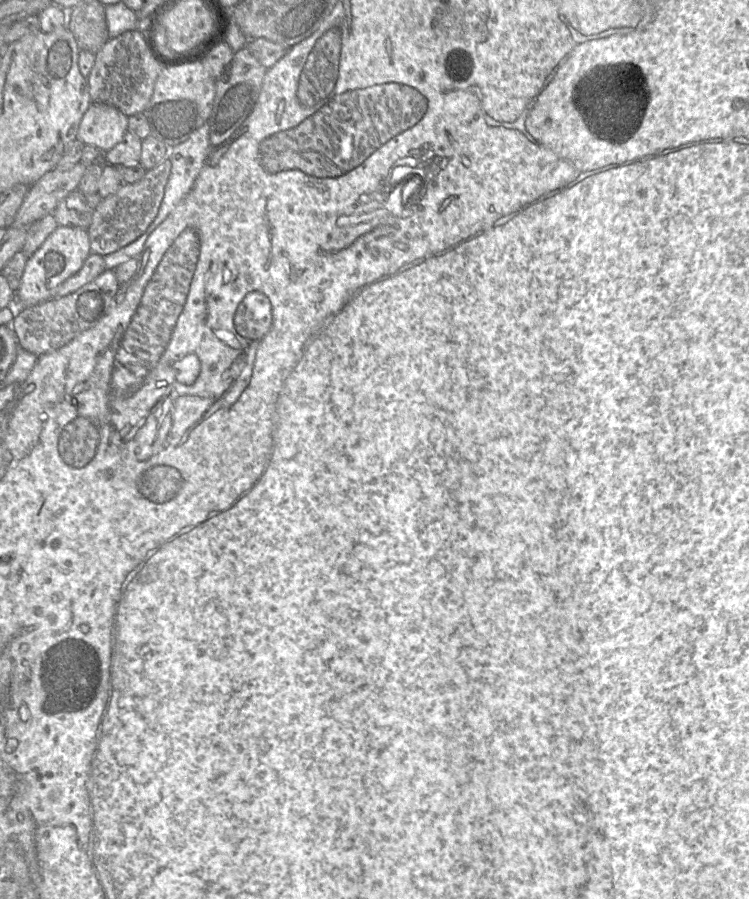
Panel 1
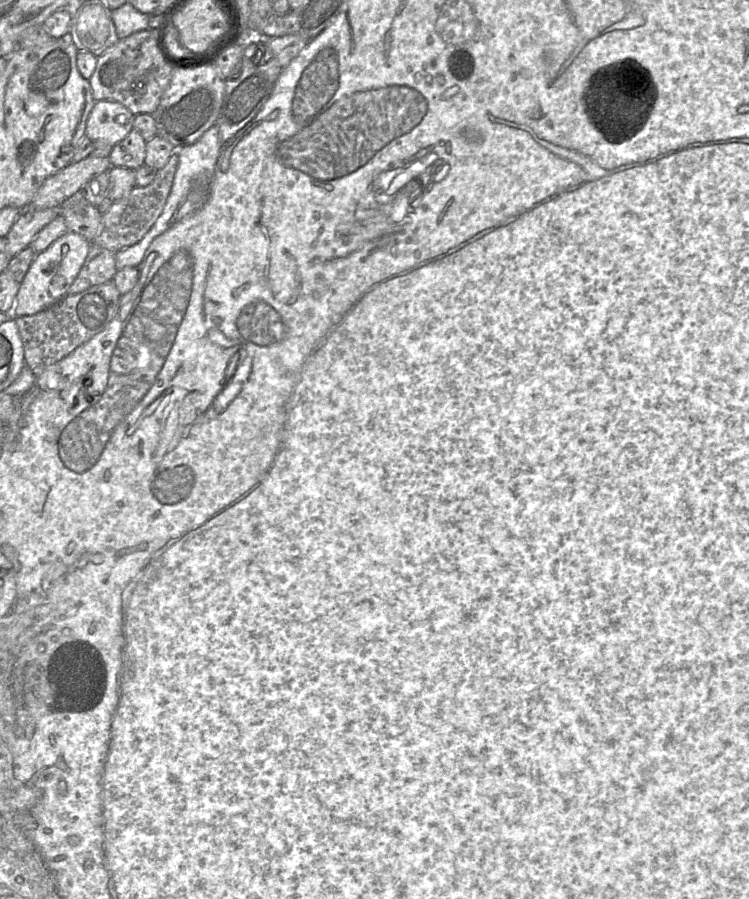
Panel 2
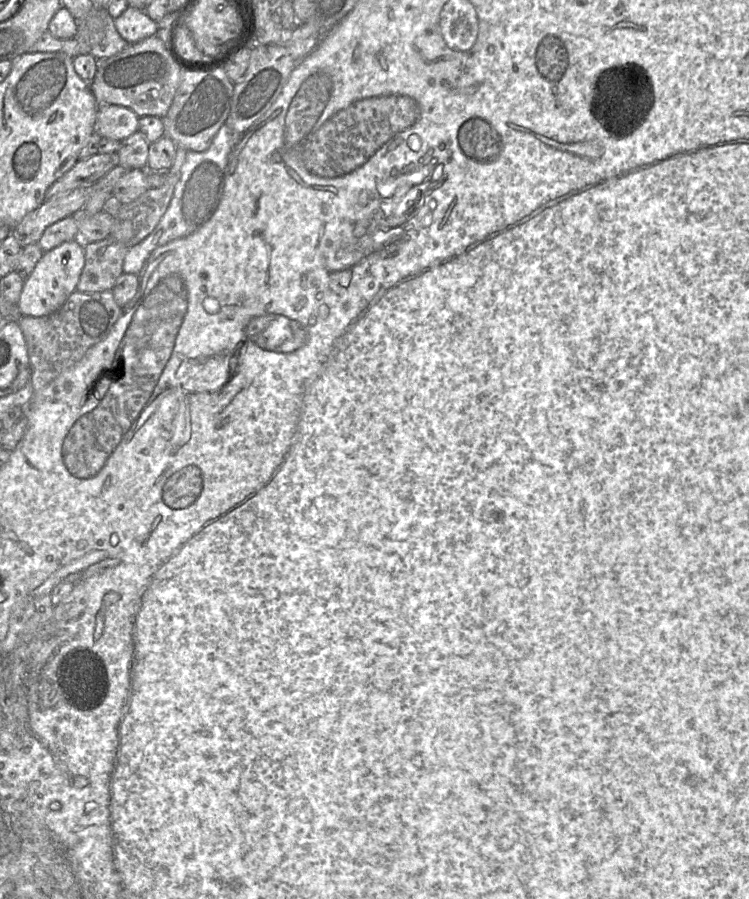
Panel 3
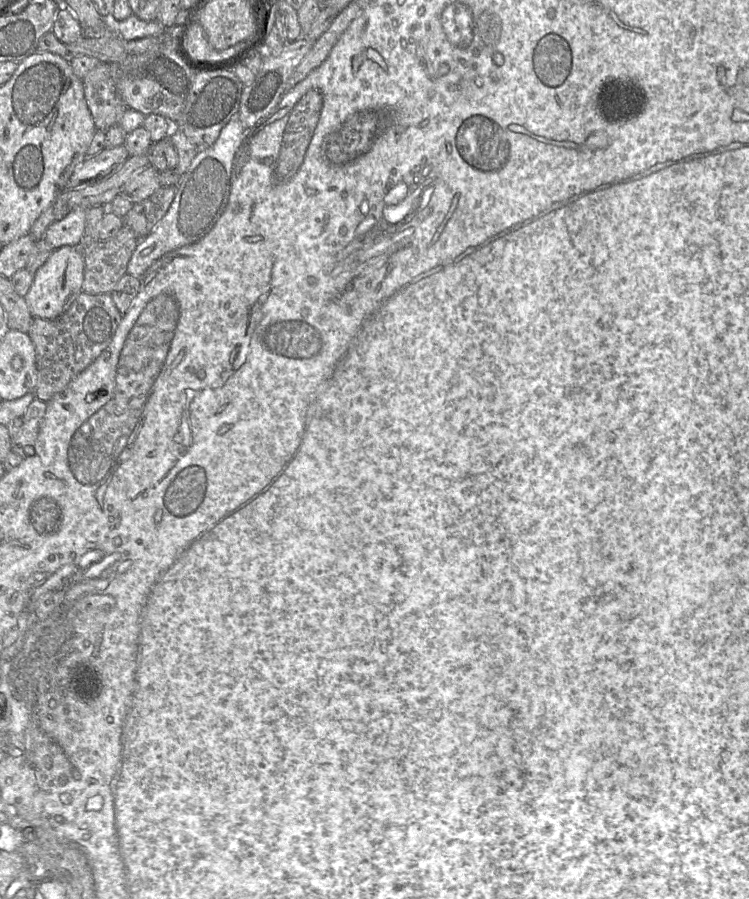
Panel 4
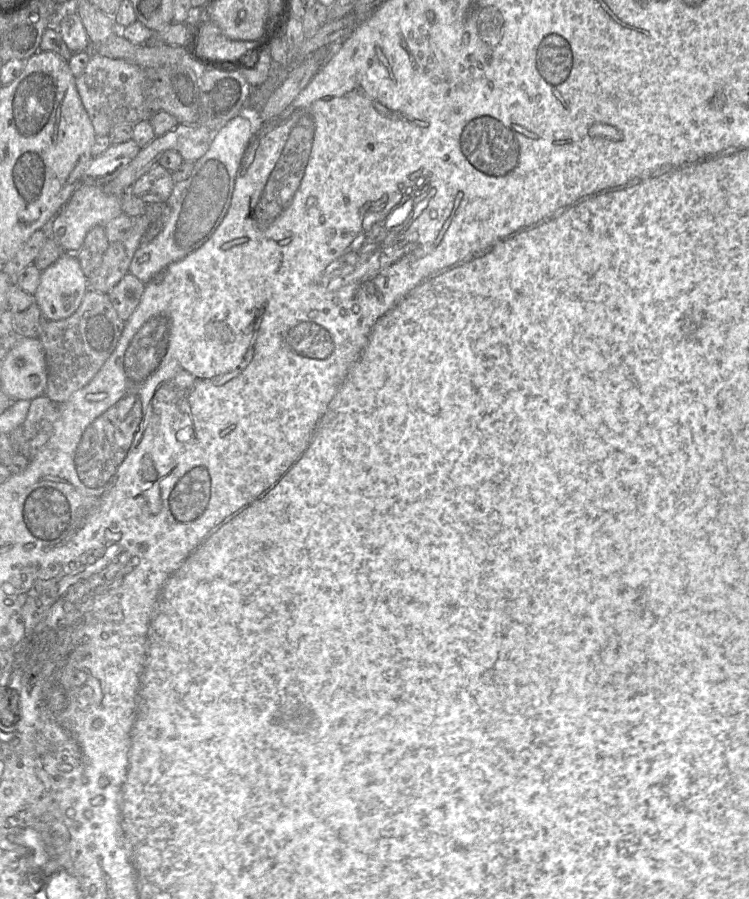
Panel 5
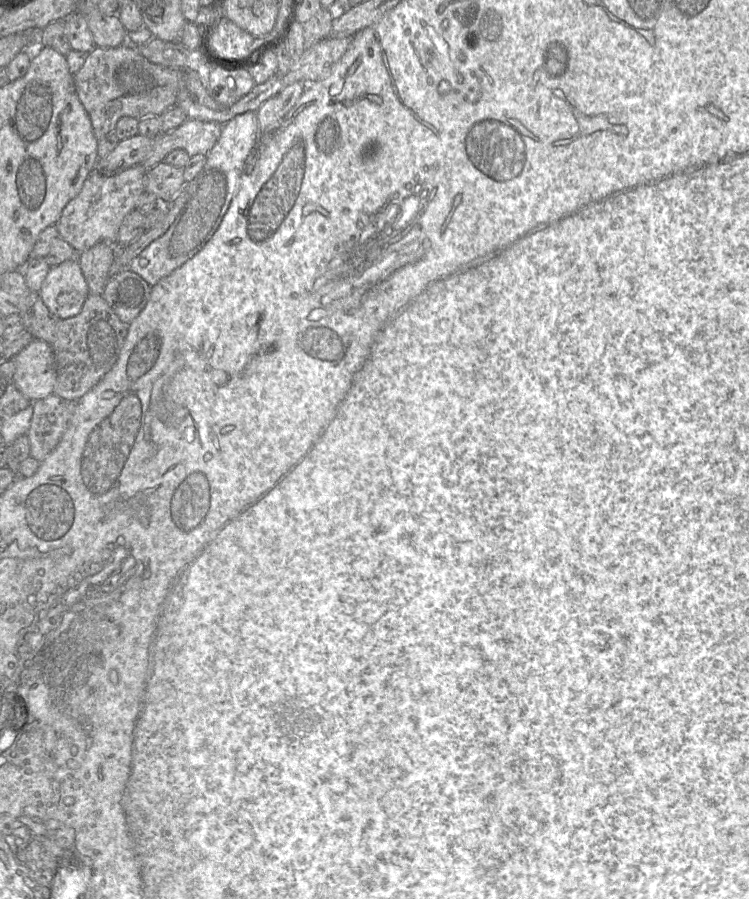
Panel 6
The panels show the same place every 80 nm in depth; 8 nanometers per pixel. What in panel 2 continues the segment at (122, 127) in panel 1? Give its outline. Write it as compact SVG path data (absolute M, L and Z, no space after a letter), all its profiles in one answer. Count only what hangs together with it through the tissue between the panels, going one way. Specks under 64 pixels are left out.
M97 101L87 120L85 136L115 146L133 129L134 115L116 101Z

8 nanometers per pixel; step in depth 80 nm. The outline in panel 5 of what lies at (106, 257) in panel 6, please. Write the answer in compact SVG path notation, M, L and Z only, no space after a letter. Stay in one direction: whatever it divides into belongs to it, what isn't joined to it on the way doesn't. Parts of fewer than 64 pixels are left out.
M95 226L87 233L83 246L75 254L86 278L100 266L109 244L104 227Z

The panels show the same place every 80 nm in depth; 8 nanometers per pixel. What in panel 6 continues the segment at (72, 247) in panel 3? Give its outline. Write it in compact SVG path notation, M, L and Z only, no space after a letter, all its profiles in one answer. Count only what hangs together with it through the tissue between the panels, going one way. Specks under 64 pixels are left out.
M76 258L50 268L39 296L51 313L60 319L76 316L89 295L89 289Z

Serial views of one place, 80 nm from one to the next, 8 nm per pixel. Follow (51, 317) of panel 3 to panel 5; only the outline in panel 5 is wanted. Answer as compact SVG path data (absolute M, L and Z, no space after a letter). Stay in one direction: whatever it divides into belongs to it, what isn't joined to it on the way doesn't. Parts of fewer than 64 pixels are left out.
M90 290L86 291L79 308L71 316L62 320L43 322L38 339L43 346L47 365L47 385L44 395L56 403L62 403L87 385L115 350L124 326L125 322L117 315L108 295Z

